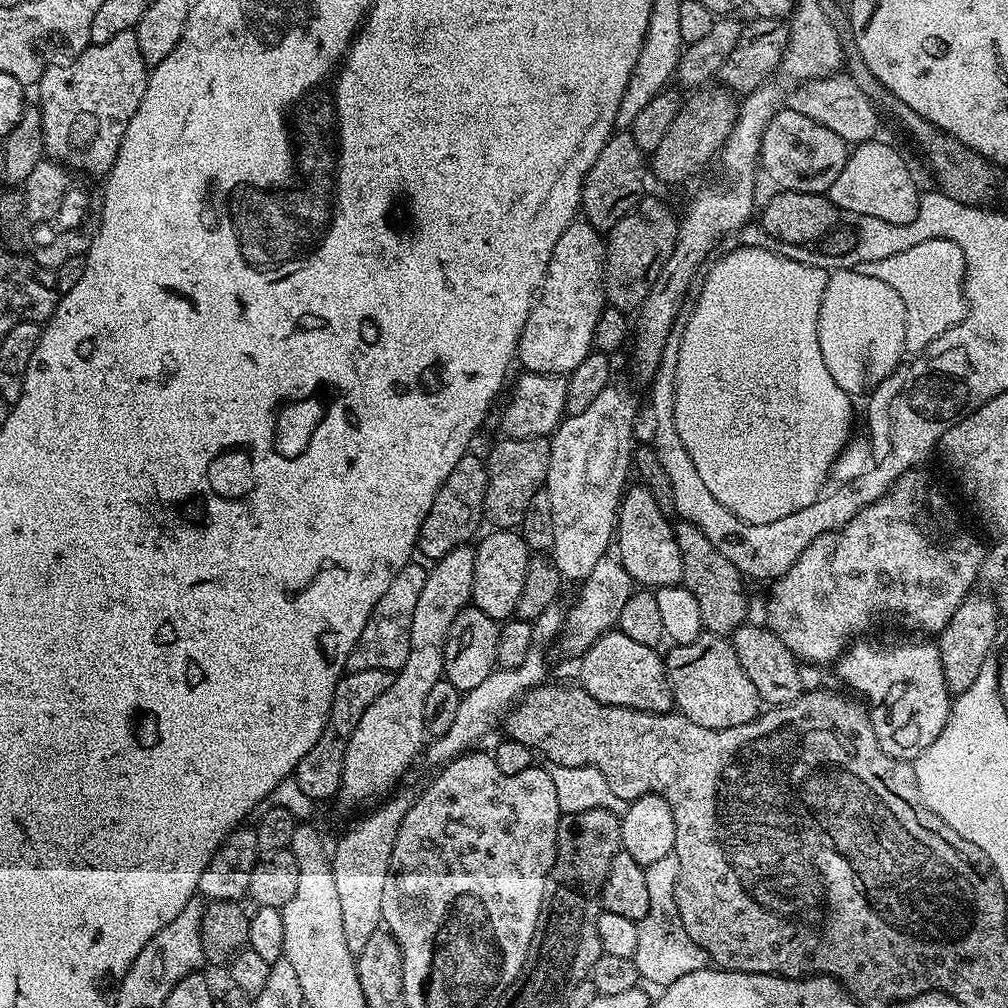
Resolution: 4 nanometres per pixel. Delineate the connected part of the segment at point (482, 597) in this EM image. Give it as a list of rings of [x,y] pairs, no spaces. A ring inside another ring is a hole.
[[[492,530],[489,533],[481,544],[475,545],[471,603],[490,619],[503,622],[516,615],[518,594],[522,594],[522,581],[526,578],[530,553],[528,544],[521,538],[519,531]]]

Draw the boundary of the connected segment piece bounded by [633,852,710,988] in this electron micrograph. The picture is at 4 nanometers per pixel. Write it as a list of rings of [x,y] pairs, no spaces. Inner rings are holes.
[[[673,852],[664,858],[645,867],[646,887],[649,889],[650,907],[646,917],[637,921],[638,947],[633,960],[638,966],[641,979],[650,982],[657,988],[672,985],[686,974],[693,973],[707,967],[710,957],[690,936],[682,926],[681,916],[678,914],[677,904],[674,902],[676,876],[678,874],[677,856]]]

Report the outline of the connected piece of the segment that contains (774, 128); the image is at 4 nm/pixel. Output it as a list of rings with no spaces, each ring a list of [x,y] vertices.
[[[787,106],[781,107],[780,111],[774,114],[766,126],[766,130],[760,139],[760,163],[759,167],[773,180],[777,189],[786,192],[819,192],[827,193],[830,186],[834,186],[834,178],[842,174],[842,166],[846,166],[850,145],[834,134],[834,130],[828,130],[814,118],[806,118],[806,114],[798,114],[798,110]]]

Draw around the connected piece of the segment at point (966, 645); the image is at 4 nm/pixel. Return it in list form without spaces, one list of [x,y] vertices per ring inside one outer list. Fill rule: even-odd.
[[[969,594],[966,597],[962,606],[954,610],[954,618],[950,618],[950,622],[946,622],[946,626],[938,634],[942,674],[946,678],[949,693],[952,694],[970,690],[974,678],[978,678],[978,670],[982,670],[984,663],[990,659],[991,652],[988,651],[996,640],[996,601],[988,594],[976,595]]]

